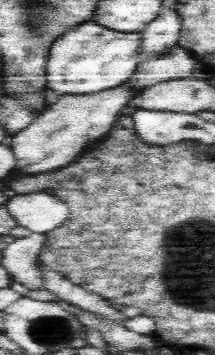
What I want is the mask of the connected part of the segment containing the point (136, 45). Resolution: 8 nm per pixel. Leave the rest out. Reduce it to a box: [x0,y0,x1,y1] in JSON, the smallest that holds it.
[48,23,140,95]

